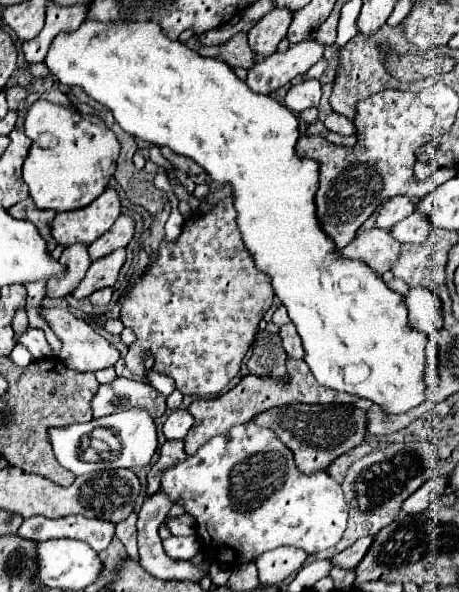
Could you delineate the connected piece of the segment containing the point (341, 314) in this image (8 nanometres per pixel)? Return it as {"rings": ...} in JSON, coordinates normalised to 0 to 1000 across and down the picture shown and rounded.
{"rings":[[[187,34],[183,41],[174,41],[174,47],[157,57],[139,57],[139,61],[122,61],[122,68],[113,71],[105,91],[100,91],[100,111],[109,115],[113,125],[122,125],[122,132],[135,142],[148,145],[179,145],[209,172],[218,172],[222,179],[231,179],[248,203],[261,209],[266,220],[275,220],[279,226],[318,236],[327,243],[349,243],[349,247],[370,247],[383,260],[401,260],[410,267],[418,267],[427,277],[436,277],[449,294],[458,297],[458,304],[466,311],[492,311],[505,318],[505,334],[510,334],[510,351],[514,351],[514,378],[523,385],[527,395],[527,409],[536,416],[536,422],[545,426],[558,453],[575,463],[584,463],[593,470],[593,486],[597,497],[610,503],[610,510],[623,517],[632,541],[645,547],[645,557],[658,571],[662,581],[662,611],[675,618],[675,628],[684,632],[688,645],[736,659],[736,662],[758,662],[758,666],[776,666],[784,672],[806,672],[815,682],[837,686],[841,696],[850,699],[867,699],[867,696],[885,696],[893,693],[893,686],[911,686],[928,676],[928,649],[924,649],[924,611],[928,611],[928,578],[932,568],[924,568],[919,561],[906,561],[902,554],[889,551],[889,520],[880,514],[880,500],[850,490],[841,483],[841,476],[832,473],[828,463],[819,463],[802,446],[793,446],[789,439],[767,439],[741,429],[741,422],[732,419],[728,405],[702,389],[697,372],[688,368],[688,324],[697,314],[697,277],[688,270],[675,270],[667,264],[654,264],[645,257],[645,240],[654,233],[649,223],[649,199],[632,189],[632,182],[614,179],[601,166],[593,166],[588,159],[562,159],[549,155],[540,149],[540,142],[532,135],[523,135],[510,118],[488,108],[475,98],[444,98],[431,88],[414,84],[410,78],[392,74],[388,68],[366,68],[349,47],[331,37],[322,41],[218,41],[205,34]]]}

